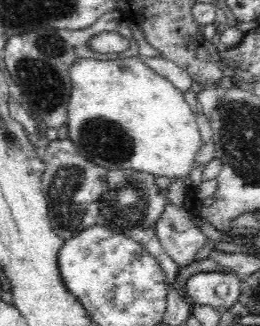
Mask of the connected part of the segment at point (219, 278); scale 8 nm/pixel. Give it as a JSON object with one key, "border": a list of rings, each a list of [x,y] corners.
{"border":[[[234,271],[199,272],[187,280],[185,289],[193,303],[226,310],[239,299],[241,279]]]}

